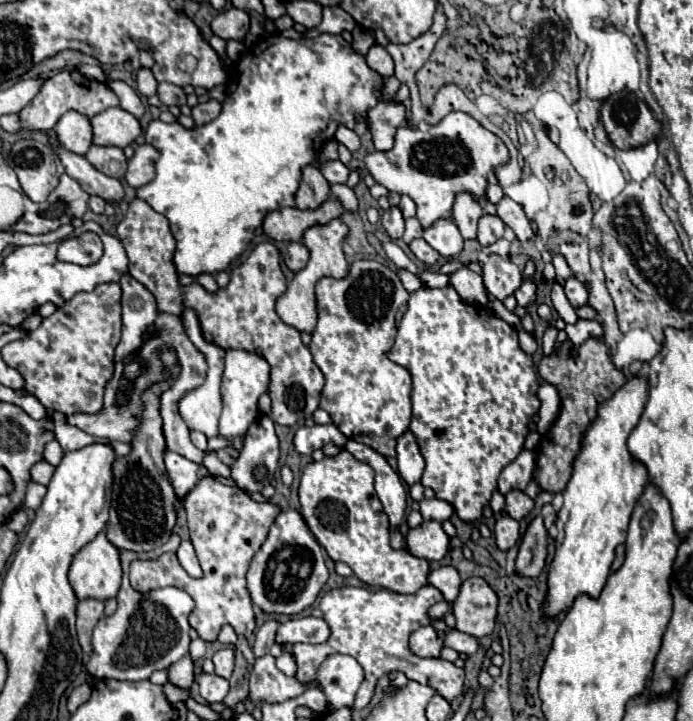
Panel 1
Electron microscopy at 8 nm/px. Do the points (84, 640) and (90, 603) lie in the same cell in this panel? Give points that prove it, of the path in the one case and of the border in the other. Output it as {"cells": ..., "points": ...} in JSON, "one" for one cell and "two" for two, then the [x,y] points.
{"cells":"one","points":[[88,622]]}

